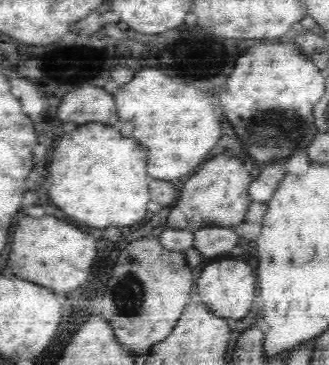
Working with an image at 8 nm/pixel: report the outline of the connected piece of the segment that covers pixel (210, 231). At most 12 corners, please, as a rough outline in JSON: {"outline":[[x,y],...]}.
{"outline":[[209,224],[198,227],[193,247],[205,259],[239,245],[239,228]]}

